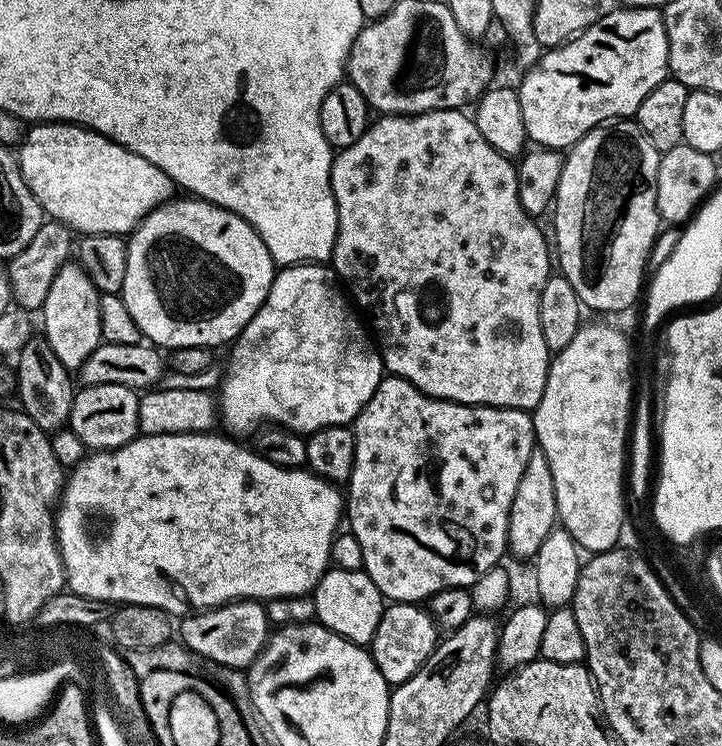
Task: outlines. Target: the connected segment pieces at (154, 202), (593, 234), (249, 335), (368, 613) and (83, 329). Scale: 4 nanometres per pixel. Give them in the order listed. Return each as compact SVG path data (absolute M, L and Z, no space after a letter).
M36 122L25 131L24 143L19 145L20 173L30 186L34 198L42 206L45 217L58 220L73 233L93 236L114 234L127 237L160 204L166 204L174 196L172 179L154 162L146 162L138 154L126 150L118 142L80 124Z
M621 118L607 124L600 124L597 128L591 128L577 144L567 149L564 156L562 178L558 182L558 190L554 201L554 213L556 212L556 244L554 240L554 252L558 257L559 271L570 282L570 286L574 286L580 303L585 309L593 308L596 312L624 312L639 296L641 299L642 289L646 284L644 267L647 266L648 255L651 254L652 247L656 244L656 235L659 234L660 228L662 229L660 211L656 205L656 183L658 182L660 157L661 153L657 152L655 146L650 142L650 138L646 138L646 134L642 134L642 130L637 126L635 119L632 118Z
M323 263L294 264L277 271L263 306L236 337L223 369L223 380L218 387L220 416L229 433L237 432L232 434L240 437L247 432L255 433L267 424L301 434L339 424L348 426L355 421L362 406L374 398L374 390L378 390L386 375L384 360L369 329L365 325L364 329L359 318L352 316L349 301L339 287L333 269Z
M329 567L314 589L316 597L316 620L342 638L361 646L371 645L374 630L378 630L378 622L386 607L384 595L374 586L374 582L359 567Z
M69 262L58 270L54 282L50 282L50 294L42 309L44 331L42 336L48 340L50 349L58 356L62 366L69 370L78 370L94 354L102 342L102 314L100 313L101 293L94 282L80 268L79 263Z

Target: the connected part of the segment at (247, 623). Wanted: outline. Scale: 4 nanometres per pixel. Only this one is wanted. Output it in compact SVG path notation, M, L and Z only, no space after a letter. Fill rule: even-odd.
M234 600L231 604L220 604L216 608L205 608L181 619L178 636L192 652L213 665L221 664L231 668L247 670L258 658L260 651L268 644L270 625L264 604L258 600Z

